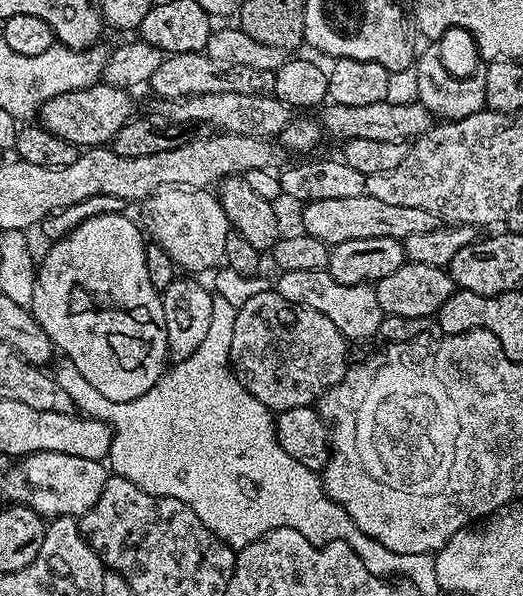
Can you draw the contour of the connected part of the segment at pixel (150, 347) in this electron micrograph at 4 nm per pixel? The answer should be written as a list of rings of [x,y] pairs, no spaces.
[[[98,214],[77,224],[64,238],[52,241],[35,271],[33,304],[29,307],[37,324],[45,328],[52,347],[58,353],[60,350],[62,357],[72,362],[77,372],[110,402],[128,402],[145,396],[169,366],[165,308],[161,292],[153,288],[145,268],[148,243],[144,231],[140,227],[139,231],[134,220],[125,215]]]

